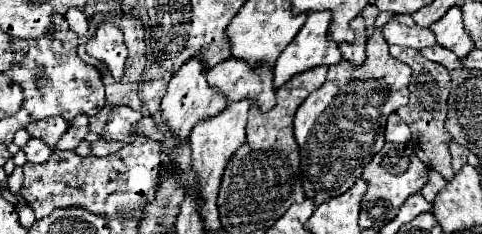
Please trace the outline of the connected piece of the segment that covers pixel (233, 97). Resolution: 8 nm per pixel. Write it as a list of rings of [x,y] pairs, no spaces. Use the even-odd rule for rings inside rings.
[[[231,57],[207,71],[207,83],[219,89],[229,103],[247,99],[263,113],[275,107],[275,87],[271,69],[251,69],[249,63]]]

